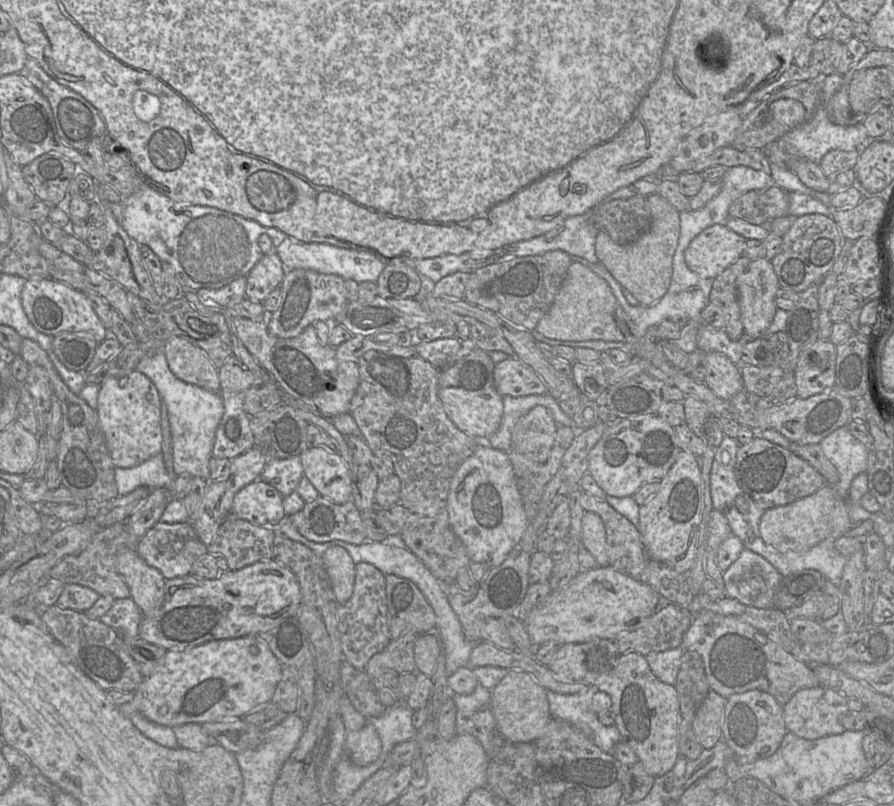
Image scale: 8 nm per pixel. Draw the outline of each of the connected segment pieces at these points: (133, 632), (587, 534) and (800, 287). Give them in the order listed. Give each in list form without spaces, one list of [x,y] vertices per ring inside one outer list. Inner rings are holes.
[[[131,597],[115,599],[111,608],[99,618],[120,635],[139,637],[139,624],[143,614]]]
[[[585,512],[582,527],[582,543],[594,556],[598,566],[610,565],[607,555],[606,530],[601,517]]]
[[[807,214],[797,217],[782,236],[779,253],[771,260],[780,288],[802,293],[813,283],[819,283],[835,264],[844,242],[832,217]]]

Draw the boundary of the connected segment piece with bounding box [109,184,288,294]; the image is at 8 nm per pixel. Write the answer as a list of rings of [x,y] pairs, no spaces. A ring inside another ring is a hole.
[[[141,184],[120,203],[109,203],[109,207],[131,238],[139,245],[148,246],[161,262],[172,266],[182,294],[184,290],[220,289],[247,276],[265,255],[258,244],[260,235],[267,234],[272,239],[273,251],[288,237],[277,228],[262,226],[224,210],[174,201],[146,184]]]

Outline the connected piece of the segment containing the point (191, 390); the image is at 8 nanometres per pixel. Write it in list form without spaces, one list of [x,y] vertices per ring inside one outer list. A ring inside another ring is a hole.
[[[163,351],[142,358],[136,370],[145,374],[154,383],[161,401],[167,406],[175,475],[190,475],[193,478],[202,477],[210,480],[209,461],[212,458],[216,429],[224,412],[220,393],[210,392],[178,379],[170,370]]]

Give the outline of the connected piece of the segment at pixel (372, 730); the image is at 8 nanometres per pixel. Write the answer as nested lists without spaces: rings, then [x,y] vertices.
[[[367,722],[357,732],[348,733],[350,759],[357,766],[366,766],[380,755],[382,744],[375,726]]]

